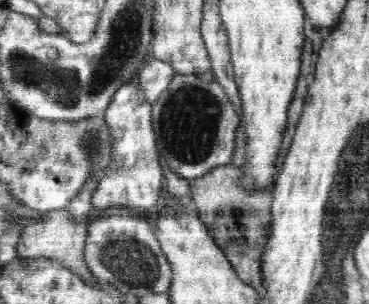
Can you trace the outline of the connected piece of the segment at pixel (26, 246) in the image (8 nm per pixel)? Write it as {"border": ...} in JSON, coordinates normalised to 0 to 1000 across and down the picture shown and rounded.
{"border":[[[173,688],[119,701],[103,730],[62,750],[43,809],[43,839],[49,849],[125,845],[154,855],[241,934],[260,934],[260,914],[228,859],[236,760],[238,743],[201,734],[195,707]]]}

